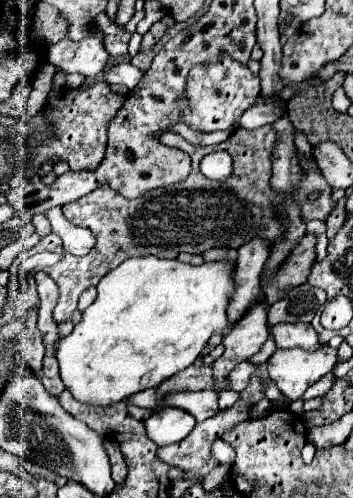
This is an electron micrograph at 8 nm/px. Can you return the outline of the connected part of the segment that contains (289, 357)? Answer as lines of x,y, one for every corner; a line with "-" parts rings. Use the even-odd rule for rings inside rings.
330,346
308,352
301,348
276,350
268,362
270,378
282,394
298,400
310,384
328,374
336,364
336,350

